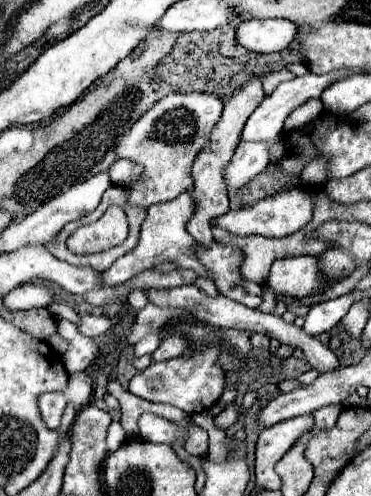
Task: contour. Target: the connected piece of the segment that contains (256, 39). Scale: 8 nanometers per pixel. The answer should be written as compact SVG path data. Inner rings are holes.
M287 18L245 20L237 28L237 42L251 52L283 52L295 38L297 26Z

